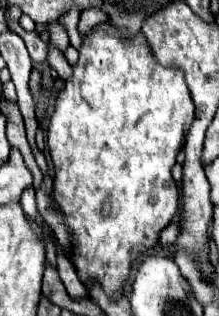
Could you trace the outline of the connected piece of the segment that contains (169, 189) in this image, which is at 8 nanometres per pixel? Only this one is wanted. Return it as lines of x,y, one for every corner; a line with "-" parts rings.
98,26
82,34
82,46
80,46
80,60
78,64
72,66
72,78
66,82
66,86
60,90
56,98
56,108
50,116
50,126
48,126
48,148
50,156
54,162
54,200
60,204
60,210
66,216
66,222
74,234
74,264
80,276
96,276
98,282
104,286
104,292
110,298
118,298
122,292
122,284
126,282
130,274
132,262
146,254
150,248
158,244
160,232
172,222
172,218
178,214
178,200
180,200
180,190
178,184
172,178
172,166
176,164
176,156
184,146
184,136
186,130
190,128
194,120
194,104
192,96
188,92
188,86
184,84
184,72
180,68
164,68
152,60
152,52
148,52
148,44
144,44
144,36
138,34
128,34
124,30
118,30
116,26
108,26
108,30
100,30

